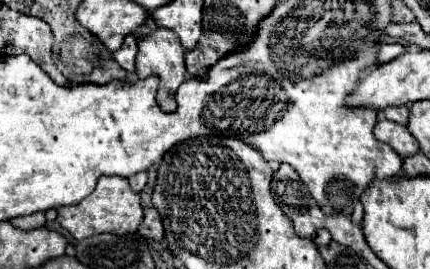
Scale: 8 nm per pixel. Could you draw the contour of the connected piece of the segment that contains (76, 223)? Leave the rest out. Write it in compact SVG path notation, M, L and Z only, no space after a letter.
M101 177L97 181L95 191L89 197L85 197L77 205L59 207L57 211L59 211L57 221L77 241L87 239L91 235L99 235L99 233L113 233L113 235L137 233L137 229L143 221L143 207L141 207L139 195L131 189L129 181L123 177Z

